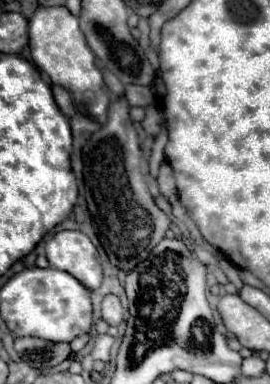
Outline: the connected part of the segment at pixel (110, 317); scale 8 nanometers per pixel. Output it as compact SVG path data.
M107 295L107 297L103 299L103 305L101 305L101 317L103 317L109 325L115 325L115 327L123 321L123 307L121 307L119 297Z

